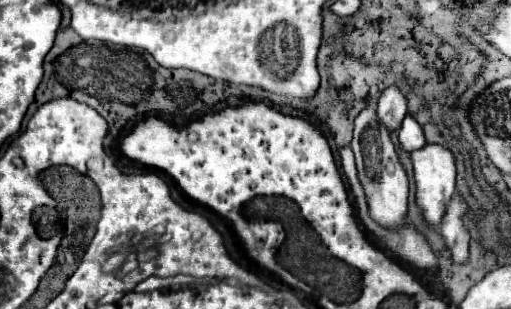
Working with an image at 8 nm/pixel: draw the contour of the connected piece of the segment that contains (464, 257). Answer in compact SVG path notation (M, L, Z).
M454 195L448 209L446 209L442 225L440 225L440 235L444 237L444 243L446 243L446 247L450 251L450 257L456 265L462 265L462 263L468 261L470 235L462 225L462 215L464 213L466 213L464 201L458 195Z

